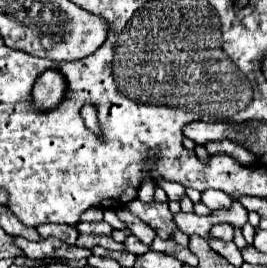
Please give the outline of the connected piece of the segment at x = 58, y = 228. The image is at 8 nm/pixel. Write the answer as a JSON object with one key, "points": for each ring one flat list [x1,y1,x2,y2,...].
{"points":[[42,225,38,227,38,233,42,237,56,237,68,245,74,245,78,239,78,229,72,225]]}

